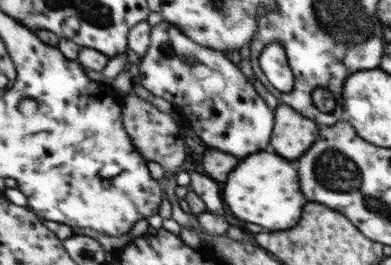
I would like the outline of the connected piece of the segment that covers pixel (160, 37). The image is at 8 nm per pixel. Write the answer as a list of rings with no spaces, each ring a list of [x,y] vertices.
[[[168,21],[151,27],[150,46],[146,54],[140,57],[140,80],[142,86],[156,96],[176,104],[182,114],[188,118],[194,134],[204,140],[208,147],[218,146],[218,150],[238,158],[260,152],[270,144],[275,114],[270,110],[264,98],[256,91],[253,83],[242,70],[222,51],[198,45],[188,38],[176,25]]]

